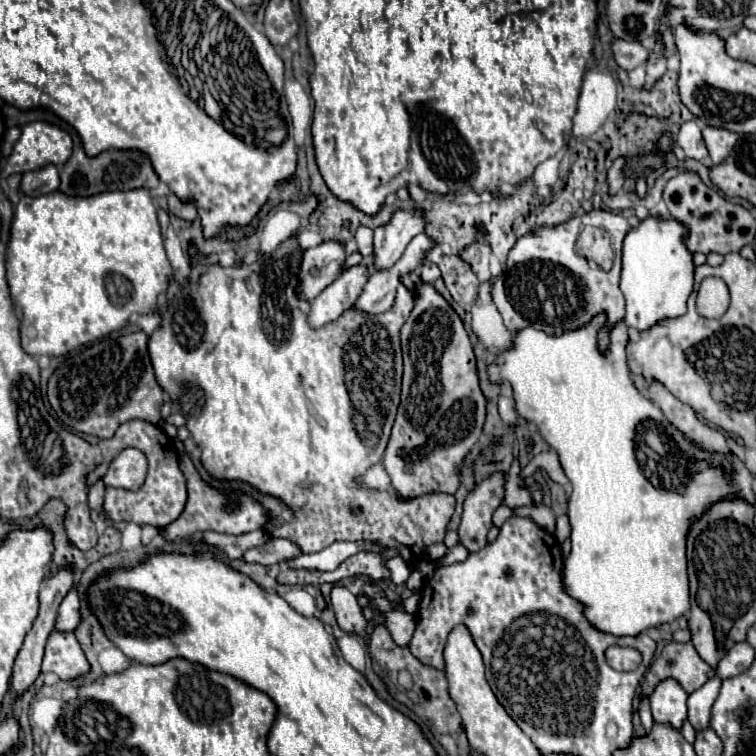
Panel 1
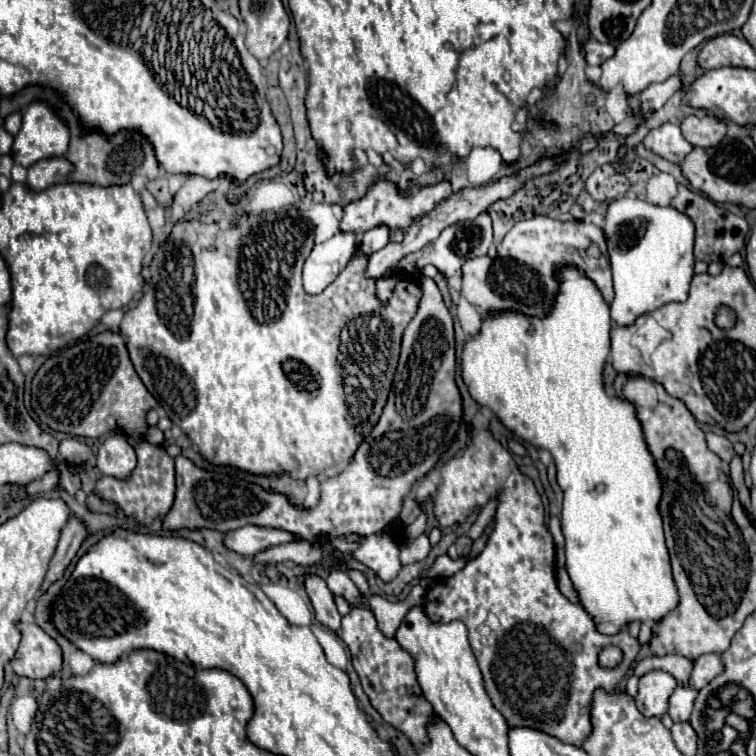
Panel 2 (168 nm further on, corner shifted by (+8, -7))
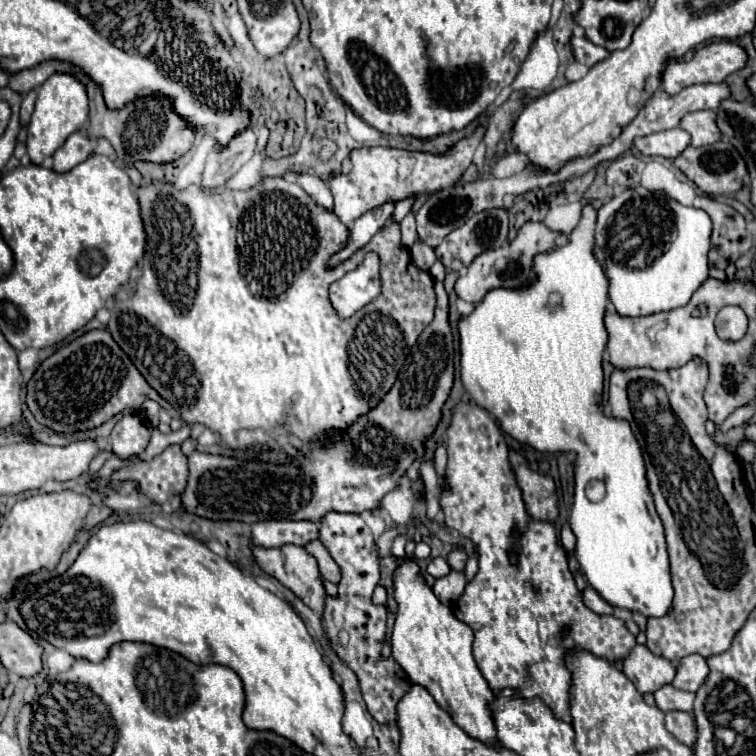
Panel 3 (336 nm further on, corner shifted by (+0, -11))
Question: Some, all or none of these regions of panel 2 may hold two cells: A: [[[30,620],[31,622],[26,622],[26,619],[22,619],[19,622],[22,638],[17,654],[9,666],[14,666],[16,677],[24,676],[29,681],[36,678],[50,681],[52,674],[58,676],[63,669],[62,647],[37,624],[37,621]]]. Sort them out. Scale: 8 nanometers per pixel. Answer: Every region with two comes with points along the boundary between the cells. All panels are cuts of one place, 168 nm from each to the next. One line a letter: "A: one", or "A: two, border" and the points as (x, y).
A: one

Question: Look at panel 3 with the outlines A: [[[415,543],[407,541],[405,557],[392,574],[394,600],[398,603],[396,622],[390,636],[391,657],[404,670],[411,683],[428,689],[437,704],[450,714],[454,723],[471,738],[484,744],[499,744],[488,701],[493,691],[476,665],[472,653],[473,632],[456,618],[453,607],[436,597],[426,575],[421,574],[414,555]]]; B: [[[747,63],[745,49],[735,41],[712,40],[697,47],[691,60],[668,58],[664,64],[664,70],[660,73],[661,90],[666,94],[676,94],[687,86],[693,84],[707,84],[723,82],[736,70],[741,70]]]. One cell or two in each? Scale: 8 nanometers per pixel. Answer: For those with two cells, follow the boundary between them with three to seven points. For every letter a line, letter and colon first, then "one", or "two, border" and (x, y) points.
A: one
B: one

